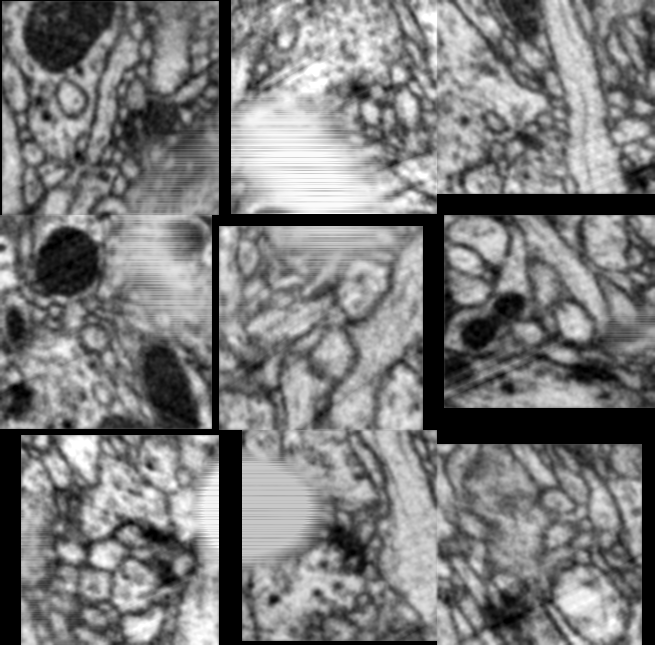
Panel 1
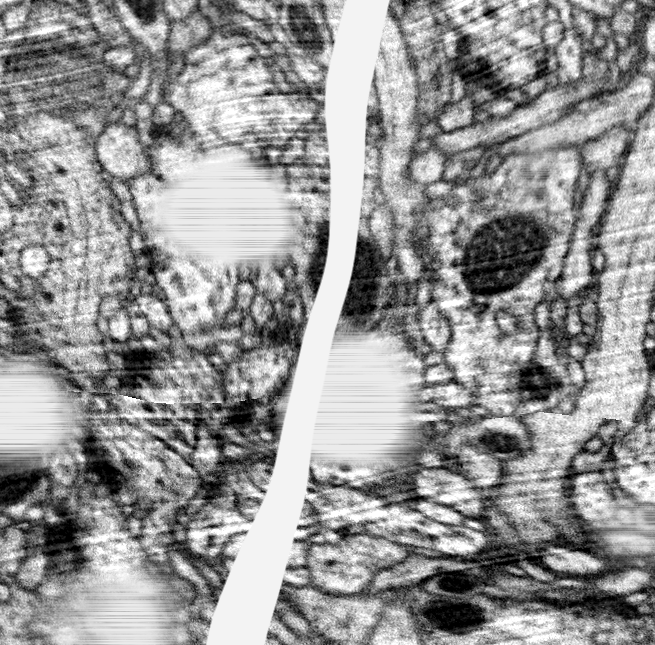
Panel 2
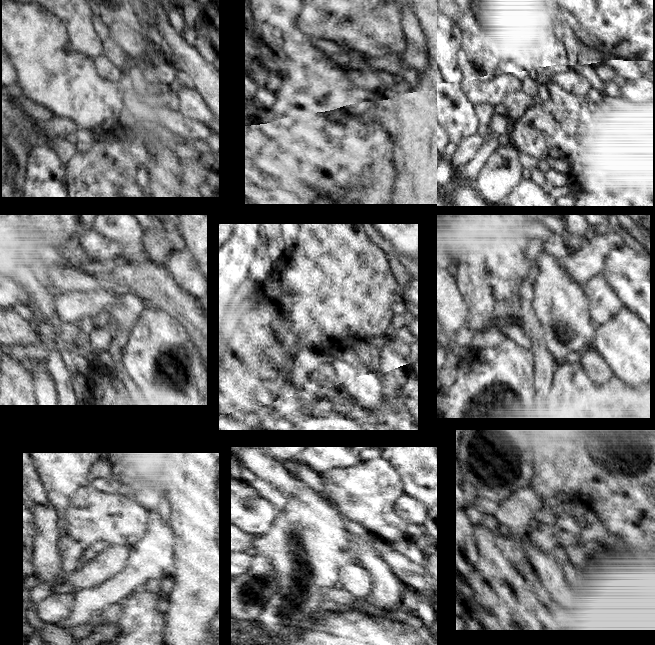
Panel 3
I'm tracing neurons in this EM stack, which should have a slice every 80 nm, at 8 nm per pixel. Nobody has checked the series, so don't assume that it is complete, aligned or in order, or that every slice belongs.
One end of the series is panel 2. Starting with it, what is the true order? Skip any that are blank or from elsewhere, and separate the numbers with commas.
2, 1, 3

